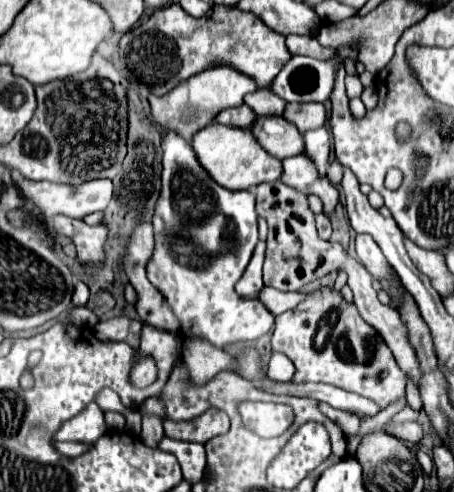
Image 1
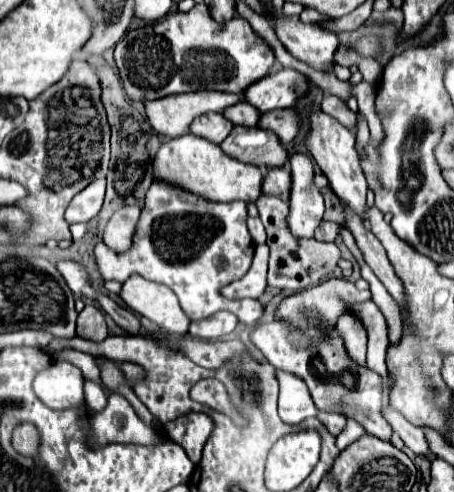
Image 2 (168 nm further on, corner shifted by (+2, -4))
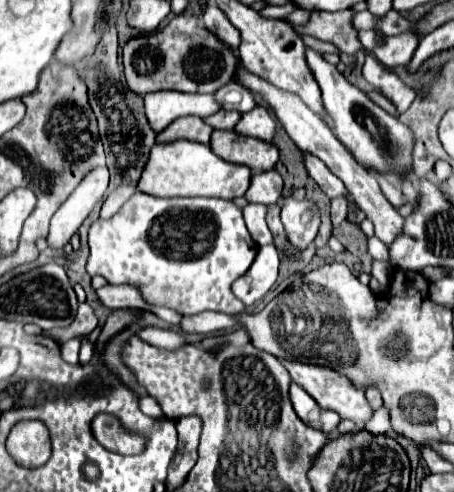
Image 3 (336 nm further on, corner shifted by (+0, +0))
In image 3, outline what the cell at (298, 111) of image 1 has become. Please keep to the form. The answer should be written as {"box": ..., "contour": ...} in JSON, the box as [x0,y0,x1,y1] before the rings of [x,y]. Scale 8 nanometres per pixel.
{"box":[234,106,276,142],"contour":[[[256,106],[254,110],[242,114],[242,120],[238,120],[234,132],[242,132],[242,136],[254,136],[258,140],[270,142],[274,136],[274,128],[276,128],[276,122],[272,114],[266,108]]]}

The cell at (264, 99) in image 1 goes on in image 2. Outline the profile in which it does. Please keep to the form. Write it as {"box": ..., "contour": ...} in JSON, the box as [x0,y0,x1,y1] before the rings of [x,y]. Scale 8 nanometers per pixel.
{"box":[224,100,262,126],"contour":[[[246,100],[234,104],[232,108],[224,110],[224,116],[228,120],[232,120],[234,124],[242,124],[242,126],[256,126],[260,122],[262,112],[256,112],[256,108],[252,108],[252,104],[248,104]]]}

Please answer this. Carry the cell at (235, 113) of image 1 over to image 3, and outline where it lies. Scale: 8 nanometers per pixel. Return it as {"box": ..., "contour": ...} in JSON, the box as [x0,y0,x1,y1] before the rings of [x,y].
{"box":[156,116,212,142],"contour":[[[182,116],[174,120],[170,126],[166,126],[162,132],[156,134],[156,142],[174,142],[180,138],[192,140],[192,142],[210,142],[212,128],[198,116]]]}

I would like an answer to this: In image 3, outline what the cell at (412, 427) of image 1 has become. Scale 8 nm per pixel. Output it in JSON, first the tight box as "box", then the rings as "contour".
{"box":[282,362,372,428],"contour":[[[282,362],[282,364],[284,364],[286,370],[290,372],[292,380],[294,380],[298,386],[302,386],[302,388],[320,404],[320,408],[334,410],[334,412],[338,412],[342,418],[354,420],[358,428],[362,428],[366,420],[370,420],[372,408],[370,408],[364,392],[360,392],[358,388],[354,388],[352,382],[350,382],[346,376],[334,372],[332,368],[314,366],[314,364],[298,364],[298,362]]]}

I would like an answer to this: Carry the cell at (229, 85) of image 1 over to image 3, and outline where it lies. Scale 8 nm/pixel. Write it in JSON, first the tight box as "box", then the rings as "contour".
{"box":[146,92,220,132],"contour":[[[150,92],[146,94],[146,118],[154,132],[164,130],[172,120],[180,116],[210,116],[220,106],[206,94],[182,94],[182,92]]]}

